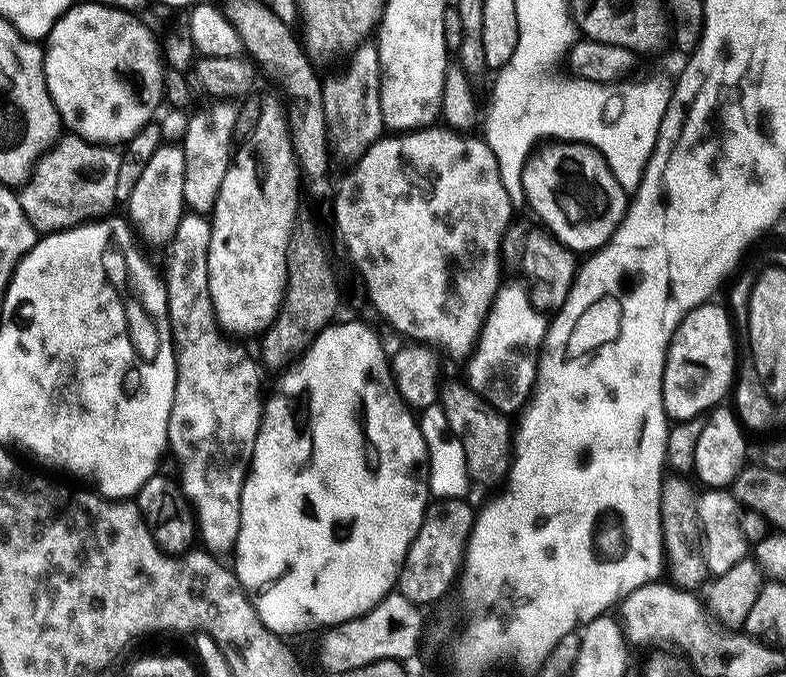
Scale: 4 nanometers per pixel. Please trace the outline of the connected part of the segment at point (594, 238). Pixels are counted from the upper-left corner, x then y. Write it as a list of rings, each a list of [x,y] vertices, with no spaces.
[[[548,142],[540,147],[544,146],[525,160],[518,183],[524,187],[524,196],[537,218],[559,243],[561,240],[573,248],[568,249],[573,253],[591,254],[608,243],[622,222],[630,203],[629,193],[614,178],[603,154],[591,144]]]

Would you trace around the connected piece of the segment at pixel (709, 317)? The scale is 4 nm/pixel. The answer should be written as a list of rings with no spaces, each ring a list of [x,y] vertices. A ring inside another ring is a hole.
[[[717,302],[699,304],[682,318],[676,327],[672,340],[668,343],[668,356],[664,359],[664,381],[662,394],[664,395],[664,410],[673,421],[692,420],[696,415],[707,413],[717,407],[724,395],[729,395],[734,384],[734,377],[738,371],[738,347],[732,337],[732,320],[728,312]]]

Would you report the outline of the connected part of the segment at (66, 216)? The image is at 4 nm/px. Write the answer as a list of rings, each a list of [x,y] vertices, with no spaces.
[[[75,134],[61,135],[54,147],[49,148],[36,162],[32,170],[30,186],[19,189],[20,205],[37,233],[64,232],[67,228],[76,228],[79,224],[105,219],[108,211],[118,204],[114,190],[118,183],[120,152],[106,144],[94,144]]]

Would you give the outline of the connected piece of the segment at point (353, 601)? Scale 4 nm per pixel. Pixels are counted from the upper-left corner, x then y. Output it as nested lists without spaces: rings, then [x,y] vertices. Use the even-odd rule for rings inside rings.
[[[348,320],[345,324],[333,322],[324,328],[318,338],[304,351],[303,356],[283,373],[276,384],[276,393],[262,404],[260,429],[254,442],[254,454],[248,477],[242,486],[240,499],[240,529],[234,549],[234,571],[248,593],[258,618],[269,630],[281,638],[295,632],[308,632],[312,624],[331,626],[358,618],[369,612],[380,600],[397,587],[406,554],[424,521],[424,509],[430,503],[428,490],[428,447],[422,438],[419,419],[413,409],[398,394],[392,377],[389,353],[384,353],[380,340],[364,324]]]

